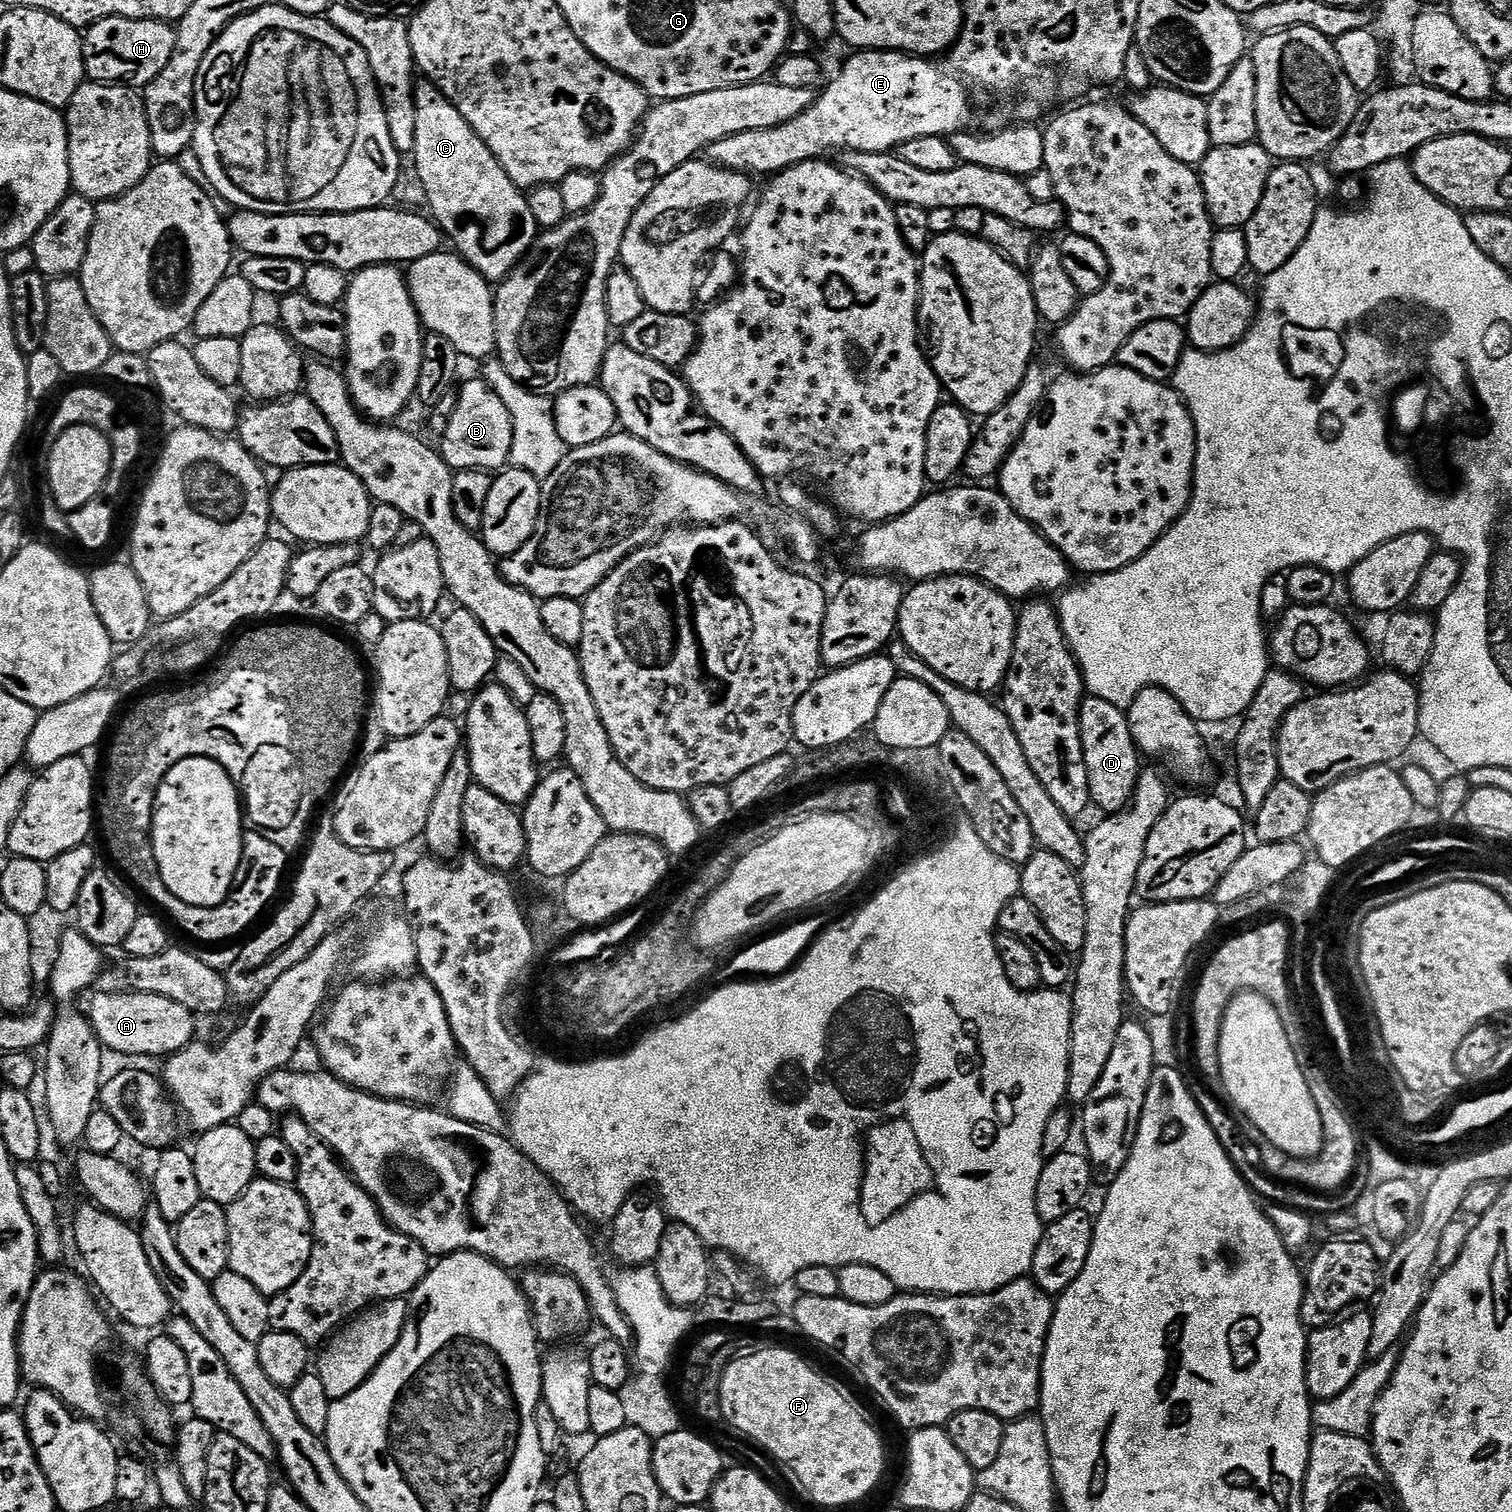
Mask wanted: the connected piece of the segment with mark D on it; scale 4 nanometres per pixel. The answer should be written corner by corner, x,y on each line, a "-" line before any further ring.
1088,696
1080,703
1080,737
1086,762
1089,801
1095,807
1097,804
1104,814
1124,811
1132,803
1142,771
1142,756
1131,737
1125,709
1110,706
1110,702
1097,696

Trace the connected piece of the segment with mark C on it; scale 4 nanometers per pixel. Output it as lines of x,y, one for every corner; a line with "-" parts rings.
421,79
416,85
414,110
416,111
414,126
416,176
424,187
424,196
428,199
427,211
431,219
440,225
440,231
450,244
452,240
451,247
471,268
478,270
478,274
482,274
485,280
489,282
504,280
532,251
538,240
538,227
534,213
528,205
529,197
512,181
510,174
502,170
498,158
490,154
490,146
486,146
486,142
478,138
470,122
462,118
462,114
442,95
438,86

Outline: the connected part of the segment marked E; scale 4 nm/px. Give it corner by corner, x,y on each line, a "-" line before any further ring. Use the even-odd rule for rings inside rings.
856,50
851,55
841,66
840,73
828,85
823,85
824,92
822,88
816,101
798,118
782,126
730,134
730,138
722,138
722,142
714,142
706,149
707,159
720,168
730,169
731,172
757,172
764,176
767,172
777,174
795,167
796,164
823,157
823,152
832,152
835,148
849,152
892,152
899,149
902,142
910,142
910,138
949,138
955,132
963,132
969,127
972,104
968,101
967,90
964,89
965,81
959,75
951,71
943,72
938,65
932,64
936,62
931,59
907,52

